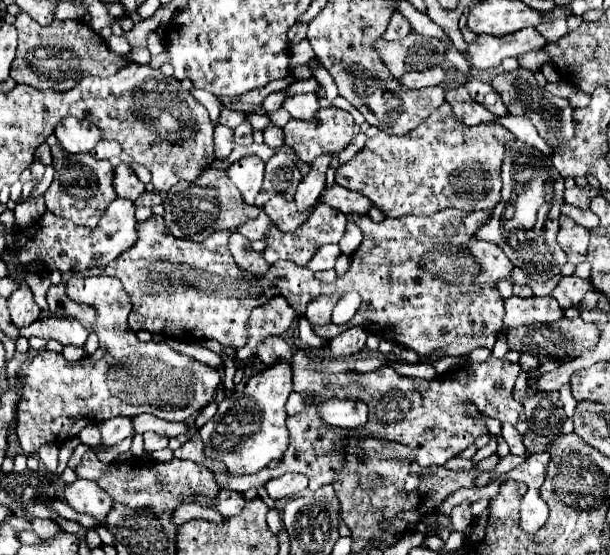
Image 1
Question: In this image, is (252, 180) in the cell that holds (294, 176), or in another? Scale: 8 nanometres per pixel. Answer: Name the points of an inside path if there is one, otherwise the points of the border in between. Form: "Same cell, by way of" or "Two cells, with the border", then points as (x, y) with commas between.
Two cells, with the border (254, 204), (255, 198), (258, 196), (258, 193), (260, 193), (263, 185), (263, 178), (265, 175), (265, 163)

